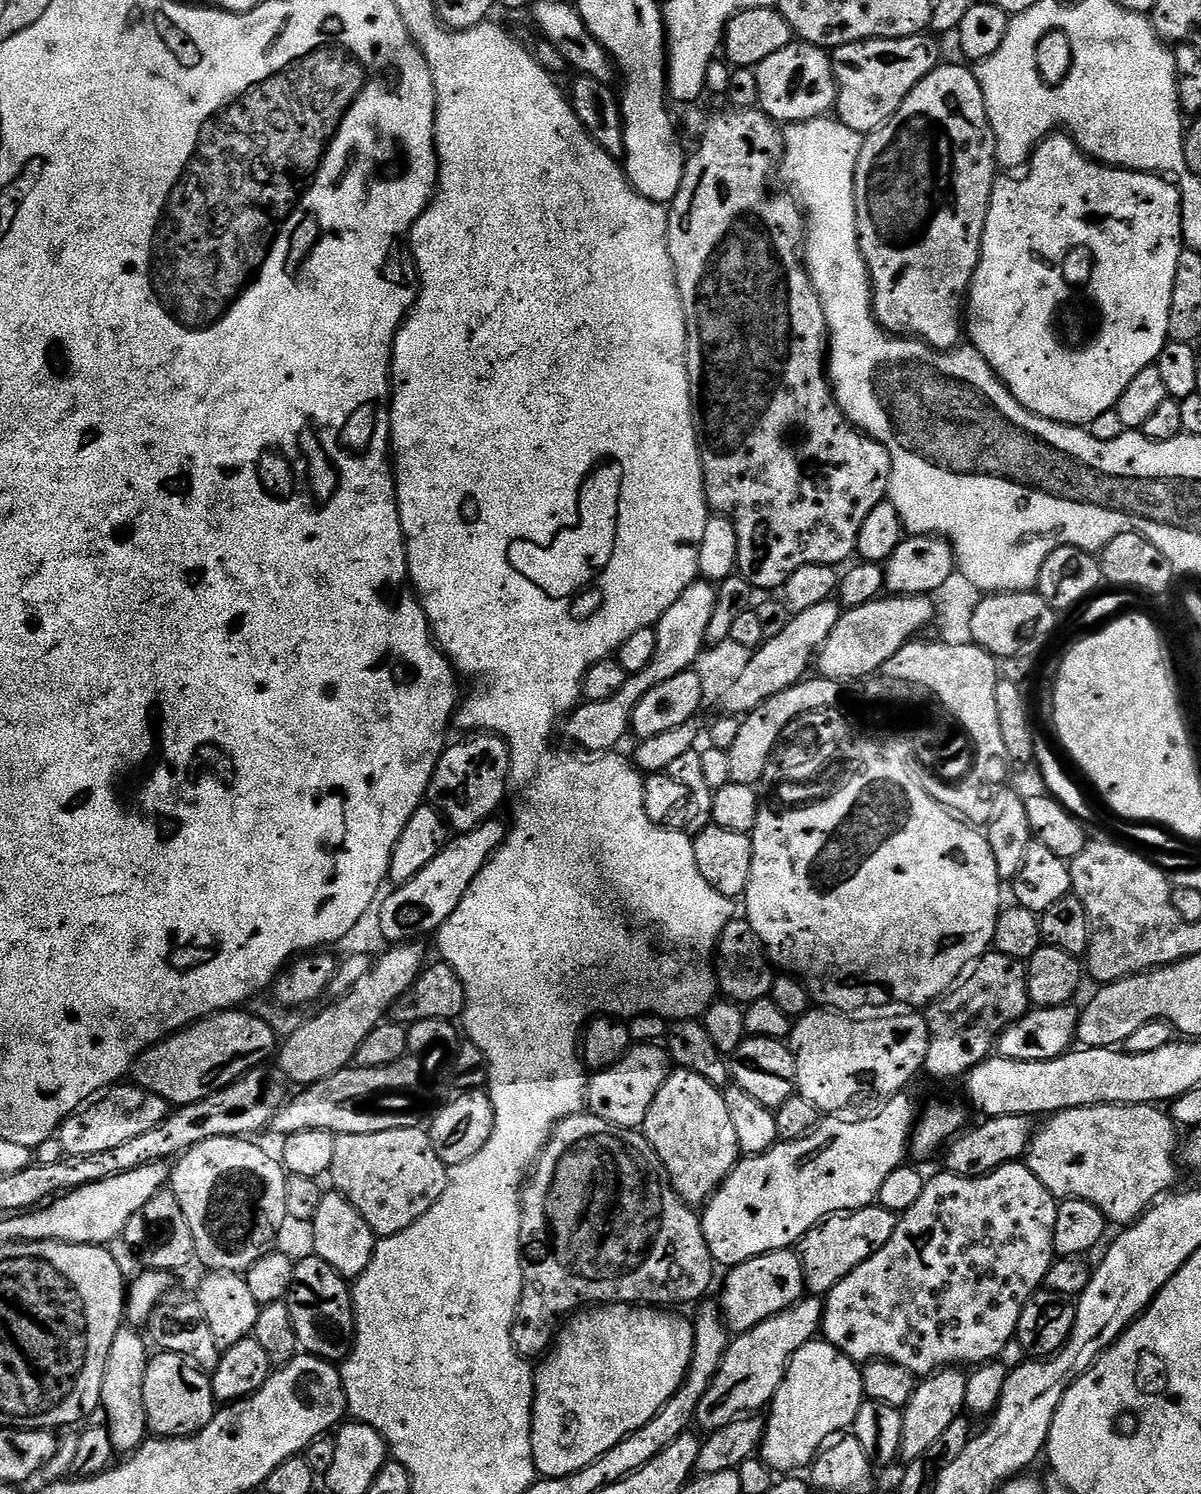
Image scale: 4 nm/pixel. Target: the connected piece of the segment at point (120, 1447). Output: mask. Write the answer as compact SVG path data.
M122 1326L118 1334L114 1334L114 1342L110 1346L110 1354L106 1358L106 1374L102 1374L102 1394L100 1408L104 1412L103 1419L110 1434L113 1453L131 1454L144 1443L149 1435L148 1415L144 1401L144 1383L150 1359L150 1344L143 1335L139 1336L132 1326Z

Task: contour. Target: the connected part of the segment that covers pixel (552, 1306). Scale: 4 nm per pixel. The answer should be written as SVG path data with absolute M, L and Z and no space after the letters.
M577 1114L568 1116L556 1126L548 1144L540 1154L522 1188L520 1198L520 1261L522 1262L522 1294L520 1305L516 1311L516 1322L512 1325L512 1341L521 1356L525 1358L540 1358L549 1351L554 1340L556 1319L567 1317L585 1306L599 1306L601 1304L635 1304L637 1306L680 1306L691 1300L699 1301L704 1291L712 1284L712 1268L714 1261L710 1250L706 1246L704 1231L700 1225L700 1216L689 1205L685 1204L681 1196L672 1186L664 1163L644 1137L643 1131L634 1128L619 1128L602 1118L591 1114Z

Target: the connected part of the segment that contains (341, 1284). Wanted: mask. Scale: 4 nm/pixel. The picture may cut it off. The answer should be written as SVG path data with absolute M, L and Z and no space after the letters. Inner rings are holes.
M307 1255L295 1261L294 1278L286 1297L290 1318L294 1322L296 1342L305 1353L342 1362L351 1352L356 1334L356 1313L352 1311L350 1284L322 1257Z

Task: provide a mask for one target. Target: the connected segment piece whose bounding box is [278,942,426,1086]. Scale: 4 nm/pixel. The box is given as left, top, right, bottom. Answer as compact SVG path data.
M405 942L389 947L389 952L381 960L377 959L373 963L372 970L366 974L366 978L359 980L349 992L339 997L335 1001L336 1005L333 1008L324 1008L317 1016L312 1016L309 1020L307 1017L301 1023L300 1028L294 1030L294 1034L290 1034L283 1041L282 1047L278 1052L278 1061L280 1060L281 1068L279 1068L279 1071L291 1083L293 1080L294 1083L300 1084L296 1086L307 1086L317 1084L320 1080L330 1078L330 1074L340 1072L342 1069L349 1067L356 1059L356 1051L362 1042L362 1038L366 1038L366 1034L370 1034L370 1030L374 1030L376 1025L389 1015L392 1003L402 994L406 994L413 982L419 978L426 964L424 952L419 948L420 946L416 942Z

